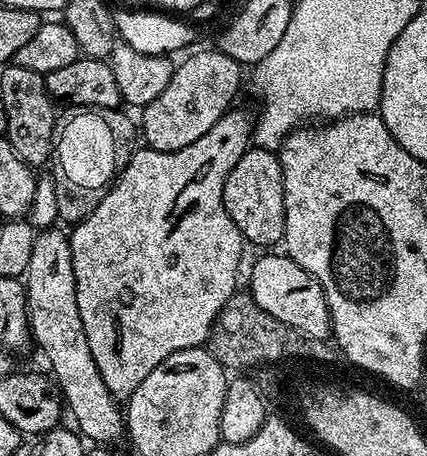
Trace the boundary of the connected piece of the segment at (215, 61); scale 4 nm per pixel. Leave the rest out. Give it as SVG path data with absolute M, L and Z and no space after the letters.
M219 48L213 50L201 50L181 64L176 65L173 71L171 81L167 84L163 94L159 94L154 102L151 102L141 110L142 118L139 118L139 128L144 143L160 152L174 152L189 146L196 139L207 134L208 130L214 126L215 122L223 116L225 112L230 111L231 102L234 100L241 86L241 72L243 66L237 60L227 54L223 54Z

